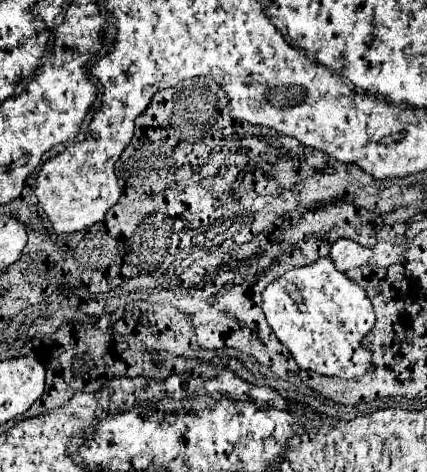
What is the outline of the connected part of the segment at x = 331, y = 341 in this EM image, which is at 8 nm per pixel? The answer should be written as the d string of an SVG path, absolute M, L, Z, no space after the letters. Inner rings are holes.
M319 257L311 265L287 271L265 287L261 299L269 327L301 369L355 379L371 367L371 351L361 347L361 339L375 323L371 301L363 287L335 269L331 257Z

